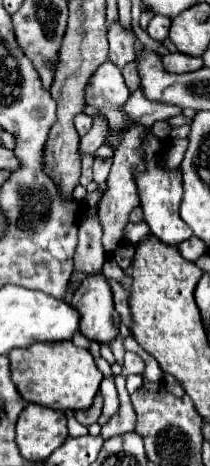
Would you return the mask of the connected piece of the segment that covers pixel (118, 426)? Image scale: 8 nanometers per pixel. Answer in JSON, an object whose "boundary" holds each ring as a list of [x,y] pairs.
{"boundary":[[[120,374],[120,376],[114,378],[114,382],[116,382],[118,398],[120,398],[120,408],[118,408],[118,412],[102,426],[102,438],[110,438],[110,436],[116,436],[116,434],[130,432],[130,430],[134,430],[134,424],[136,424],[136,414],[134,414],[130,396],[128,396],[128,392],[126,392],[126,376]]]}

